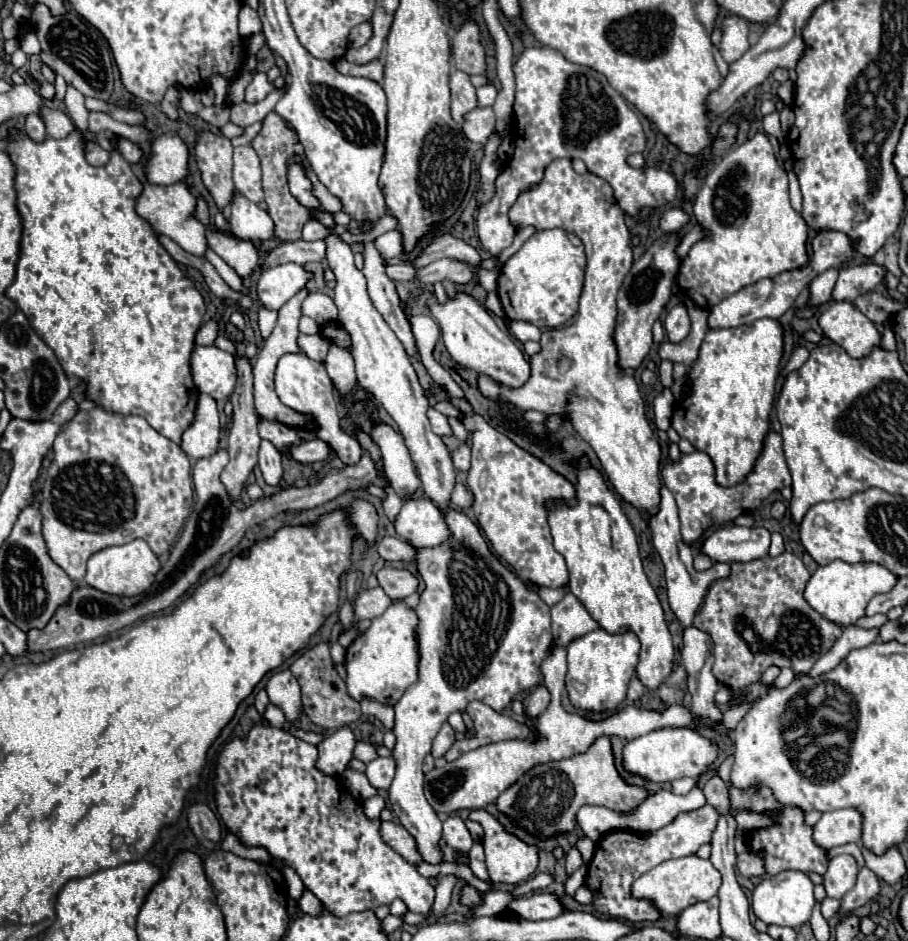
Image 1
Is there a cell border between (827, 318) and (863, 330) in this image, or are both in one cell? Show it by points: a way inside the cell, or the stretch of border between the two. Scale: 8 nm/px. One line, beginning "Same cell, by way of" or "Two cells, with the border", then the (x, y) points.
Same cell, by way of (830, 325)

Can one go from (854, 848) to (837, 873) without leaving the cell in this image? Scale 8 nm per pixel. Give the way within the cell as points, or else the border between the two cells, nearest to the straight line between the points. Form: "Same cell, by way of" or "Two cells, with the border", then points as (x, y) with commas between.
Two cells, with the border (829, 861), (830, 859), (837, 857), (838, 855), (852, 855), (856, 859), (859, 869)

